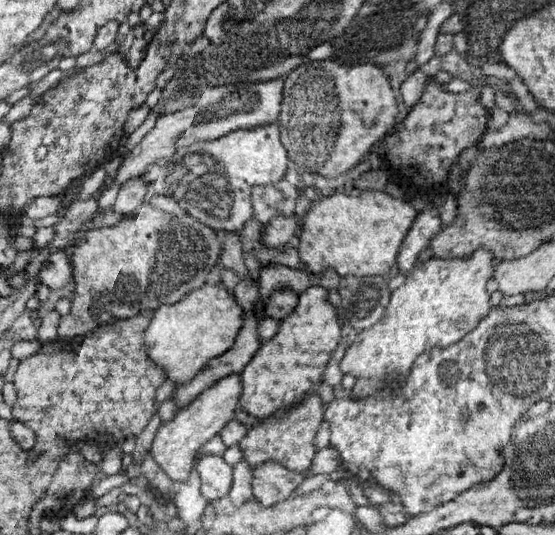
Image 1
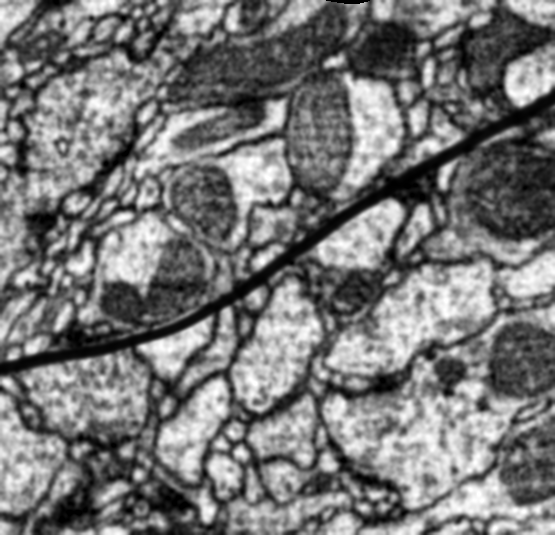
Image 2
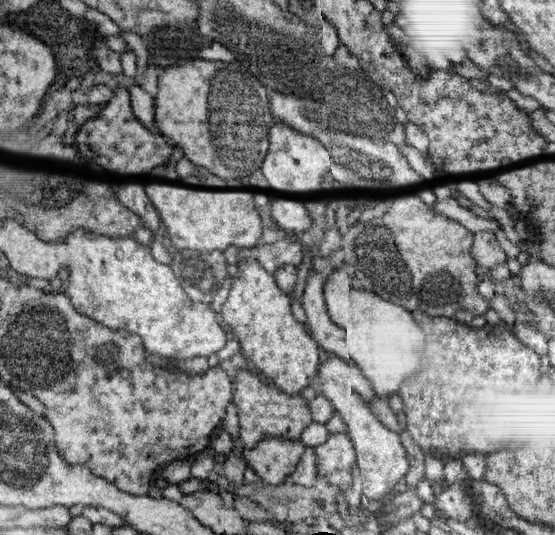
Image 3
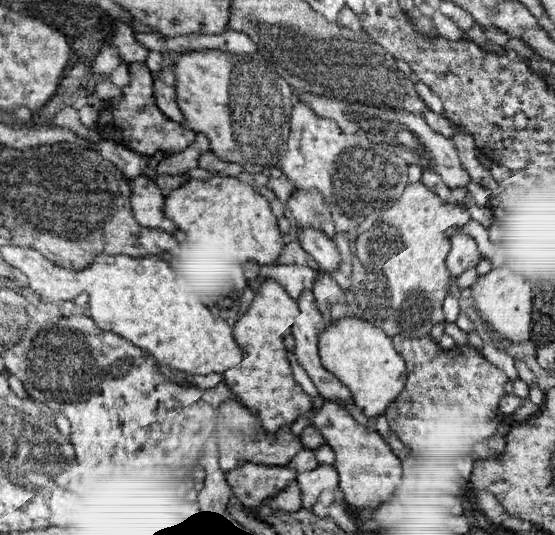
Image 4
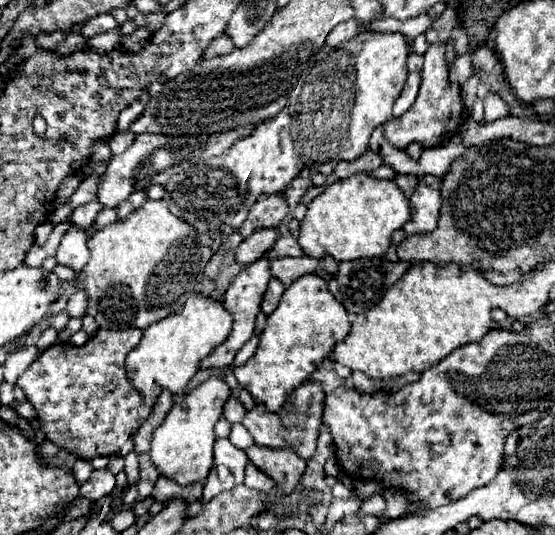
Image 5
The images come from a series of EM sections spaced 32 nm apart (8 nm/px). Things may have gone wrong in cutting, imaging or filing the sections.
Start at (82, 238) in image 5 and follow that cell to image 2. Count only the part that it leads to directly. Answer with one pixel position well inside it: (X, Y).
(82, 261)

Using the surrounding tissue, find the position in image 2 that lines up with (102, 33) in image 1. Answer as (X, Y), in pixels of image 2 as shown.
(100, 27)

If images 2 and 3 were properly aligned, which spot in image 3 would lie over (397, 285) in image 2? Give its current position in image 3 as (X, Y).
(157, 263)

